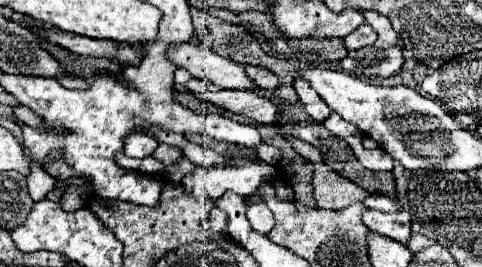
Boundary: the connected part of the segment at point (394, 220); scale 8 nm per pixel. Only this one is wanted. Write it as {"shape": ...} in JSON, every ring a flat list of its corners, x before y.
{"shape":[[367,209,363,213,363,223,373,231,373,233,381,233,385,237,391,237,395,241,407,243,411,237,411,221,409,221,409,213,399,209,393,213,385,213,379,209]]}

